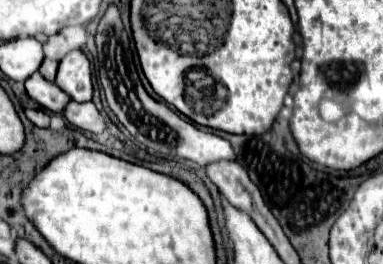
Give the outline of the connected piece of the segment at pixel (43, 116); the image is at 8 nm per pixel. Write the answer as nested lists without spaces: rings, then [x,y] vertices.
[[[24,109],[24,113],[36,127],[48,127],[48,123],[50,123],[48,113],[42,109]]]

